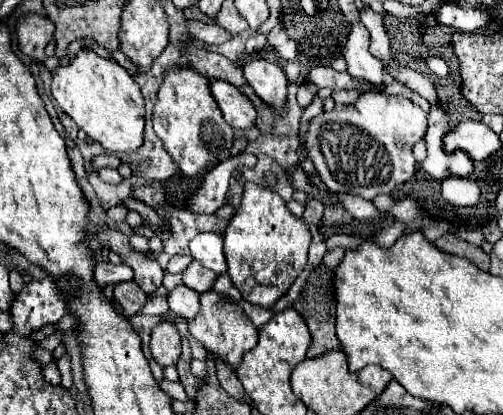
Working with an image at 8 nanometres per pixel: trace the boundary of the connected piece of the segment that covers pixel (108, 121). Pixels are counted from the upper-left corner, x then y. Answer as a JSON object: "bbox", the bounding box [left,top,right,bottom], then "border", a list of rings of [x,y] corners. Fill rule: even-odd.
{"bbox":[51,48,145,152],"border":[[[91,48],[77,52],[67,66],[57,66],[51,72],[51,94],[63,112],[105,150],[129,152],[143,144],[145,100],[137,82],[115,60],[103,58]]]}

